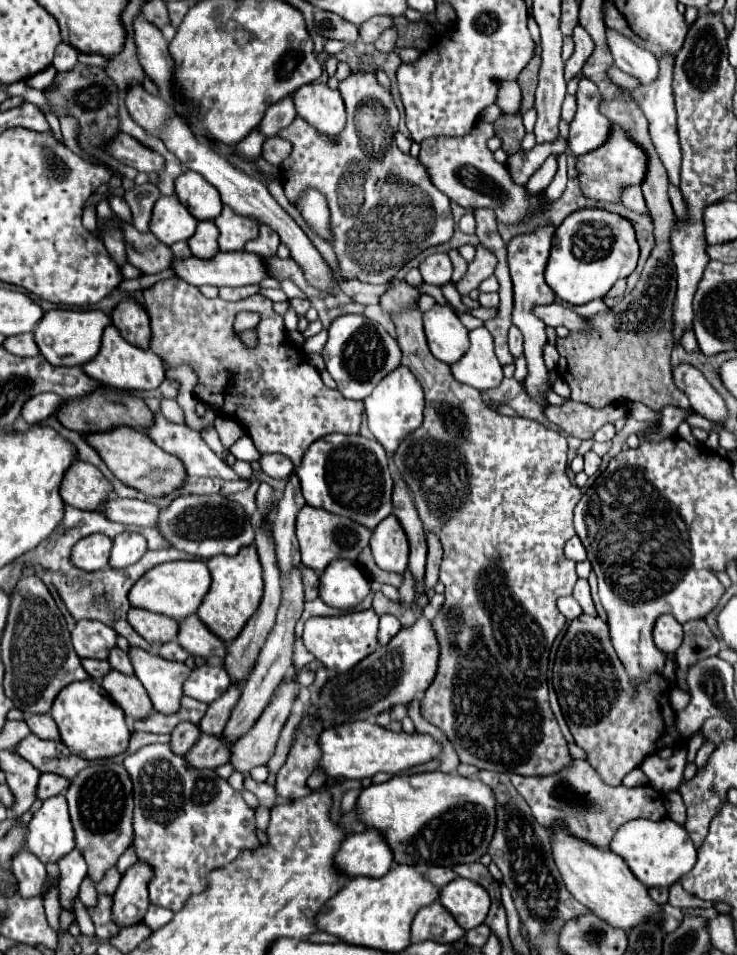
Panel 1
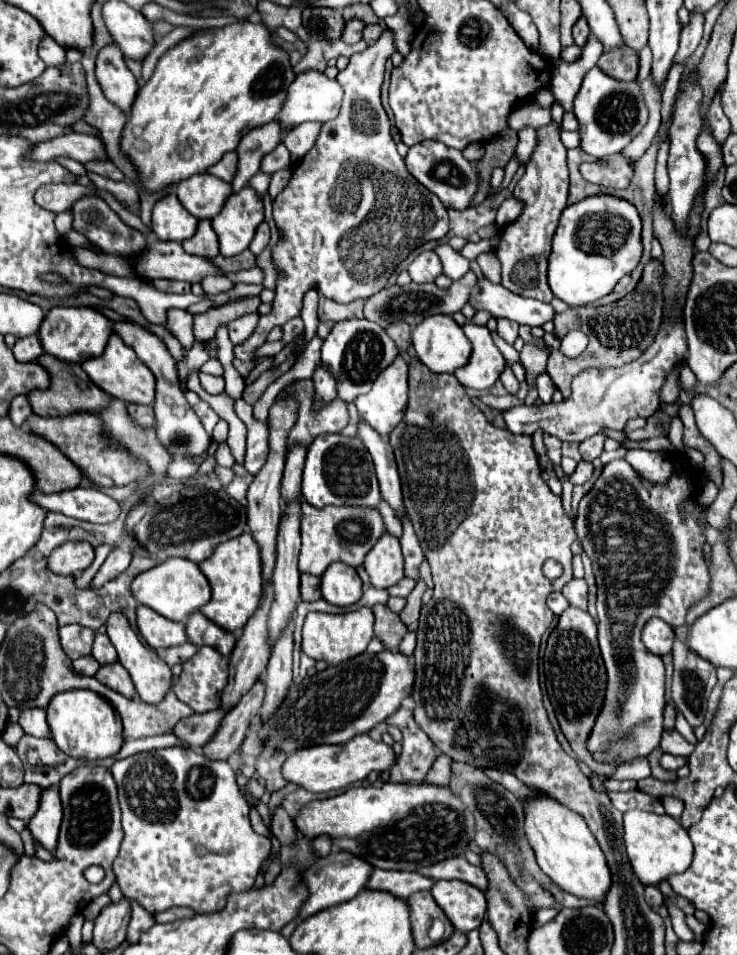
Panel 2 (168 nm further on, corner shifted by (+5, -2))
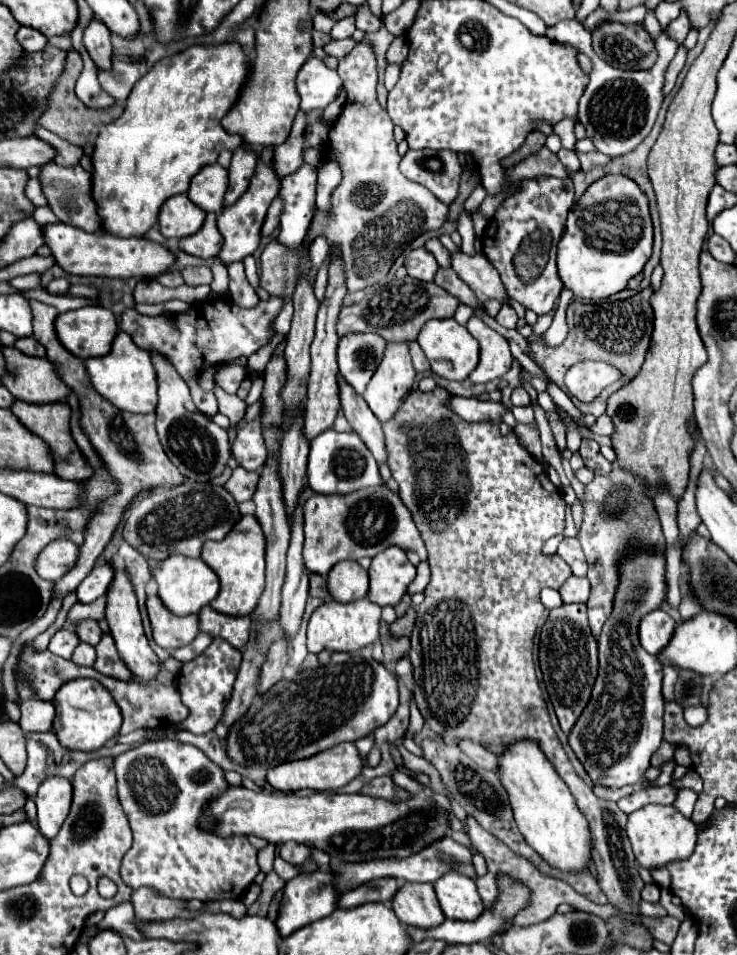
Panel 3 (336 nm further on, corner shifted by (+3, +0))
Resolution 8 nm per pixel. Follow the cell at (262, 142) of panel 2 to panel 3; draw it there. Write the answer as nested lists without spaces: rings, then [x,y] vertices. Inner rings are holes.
[[[242,147],[236,149],[232,157],[232,165],[228,169],[230,185],[224,195],[224,207],[230,207],[232,203],[236,203],[236,199],[248,189],[254,169],[256,169],[256,155],[252,151],[244,151]]]

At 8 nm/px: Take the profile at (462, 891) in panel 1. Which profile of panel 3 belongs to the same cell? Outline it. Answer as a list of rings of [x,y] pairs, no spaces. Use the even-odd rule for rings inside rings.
[[[458,871],[444,873],[434,883],[434,891],[442,913],[448,919],[476,919],[476,915],[484,911],[484,903],[476,891],[476,881]]]

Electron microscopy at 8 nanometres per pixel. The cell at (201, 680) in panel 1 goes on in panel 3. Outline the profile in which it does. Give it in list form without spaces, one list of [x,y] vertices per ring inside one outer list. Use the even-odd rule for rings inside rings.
[[[216,637],[200,657],[184,663],[182,671],[176,677],[176,687],[182,695],[184,705],[190,709],[190,715],[186,721],[176,725],[176,729],[186,729],[196,735],[202,735],[216,727],[232,695],[232,685],[240,667],[240,659],[242,659],[242,653],[238,649],[234,649],[228,641]]]

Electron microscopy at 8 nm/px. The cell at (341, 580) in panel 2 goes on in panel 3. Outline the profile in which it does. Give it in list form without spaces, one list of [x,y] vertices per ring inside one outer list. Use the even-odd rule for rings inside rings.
[[[340,561],[328,573],[328,591],[342,603],[364,599],[368,595],[368,571],[356,561]]]

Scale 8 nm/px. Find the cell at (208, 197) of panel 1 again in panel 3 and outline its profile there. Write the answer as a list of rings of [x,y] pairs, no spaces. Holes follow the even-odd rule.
[[[218,163],[202,167],[190,181],[188,197],[204,211],[222,211],[224,191],[228,189],[228,171]]]

